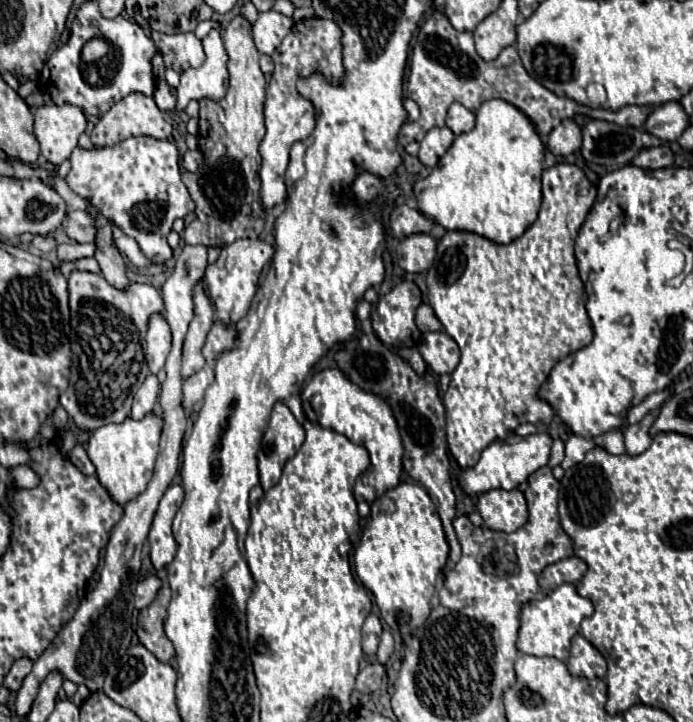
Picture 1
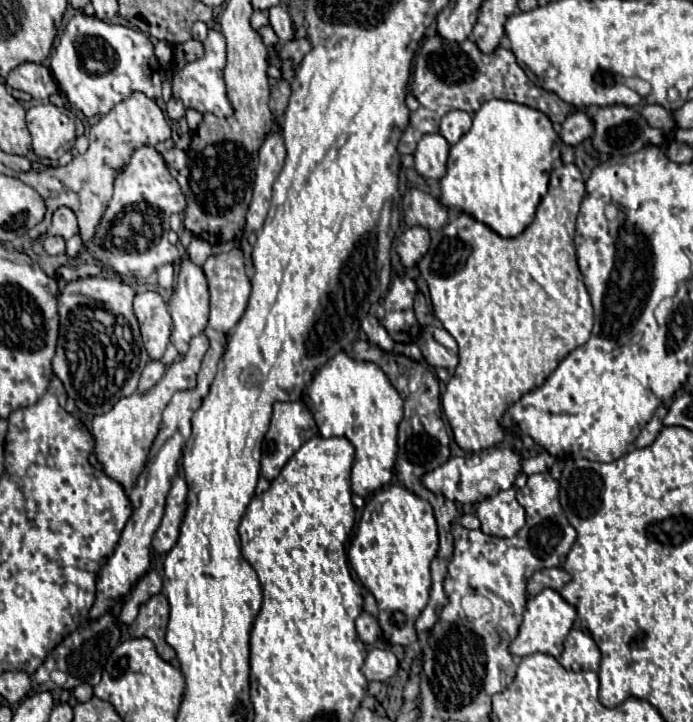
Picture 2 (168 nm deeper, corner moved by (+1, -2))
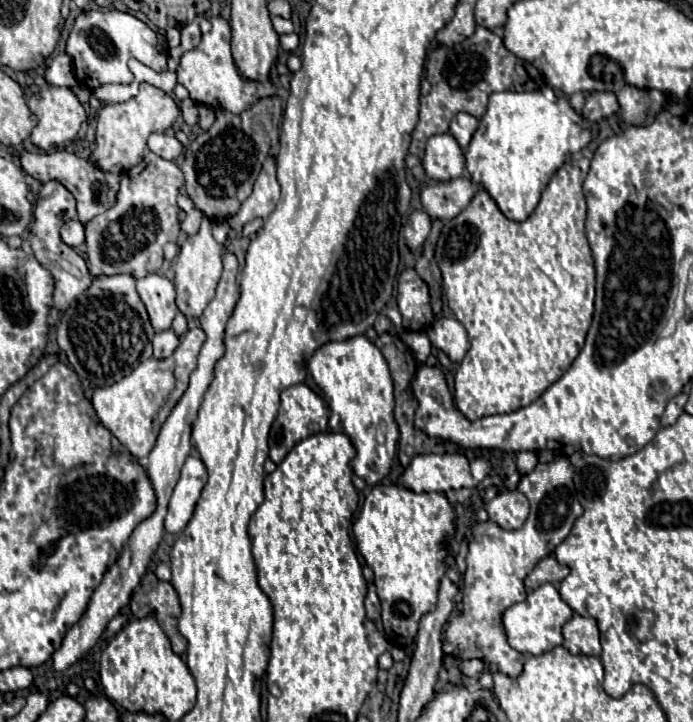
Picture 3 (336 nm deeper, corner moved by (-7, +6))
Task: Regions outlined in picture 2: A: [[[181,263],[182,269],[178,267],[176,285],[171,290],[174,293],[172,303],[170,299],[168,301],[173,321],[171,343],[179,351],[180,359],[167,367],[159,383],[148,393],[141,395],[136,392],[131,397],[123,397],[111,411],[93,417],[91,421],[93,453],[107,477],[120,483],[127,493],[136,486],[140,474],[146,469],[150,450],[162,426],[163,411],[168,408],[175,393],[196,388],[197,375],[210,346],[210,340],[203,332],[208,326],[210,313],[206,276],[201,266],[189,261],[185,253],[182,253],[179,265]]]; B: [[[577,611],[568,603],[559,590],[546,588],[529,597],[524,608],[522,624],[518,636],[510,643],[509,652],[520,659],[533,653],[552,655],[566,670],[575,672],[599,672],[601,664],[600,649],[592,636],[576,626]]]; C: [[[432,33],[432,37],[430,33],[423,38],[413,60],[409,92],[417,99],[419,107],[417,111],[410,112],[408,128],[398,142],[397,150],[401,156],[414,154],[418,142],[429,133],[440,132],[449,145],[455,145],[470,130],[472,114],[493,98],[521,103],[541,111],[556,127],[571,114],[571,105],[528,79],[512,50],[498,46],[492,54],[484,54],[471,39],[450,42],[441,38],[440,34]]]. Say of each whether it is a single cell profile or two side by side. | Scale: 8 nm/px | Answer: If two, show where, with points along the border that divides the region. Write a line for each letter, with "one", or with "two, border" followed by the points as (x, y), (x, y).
A: two, border (202, 332), (189, 341), (188, 350), (180, 358)
B: two, border (576, 626), (567, 633), (557, 660)
C: two, border (471, 115), (465, 110), (454, 108), (439, 121), (439, 131)

